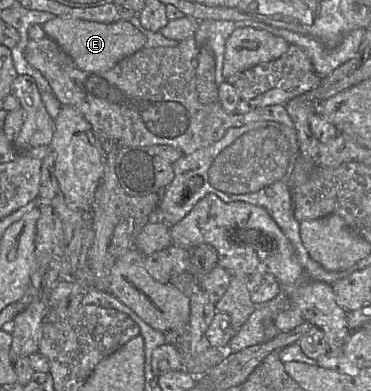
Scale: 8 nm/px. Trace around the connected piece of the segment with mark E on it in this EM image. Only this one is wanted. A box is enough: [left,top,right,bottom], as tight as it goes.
[42,16,146,72]

